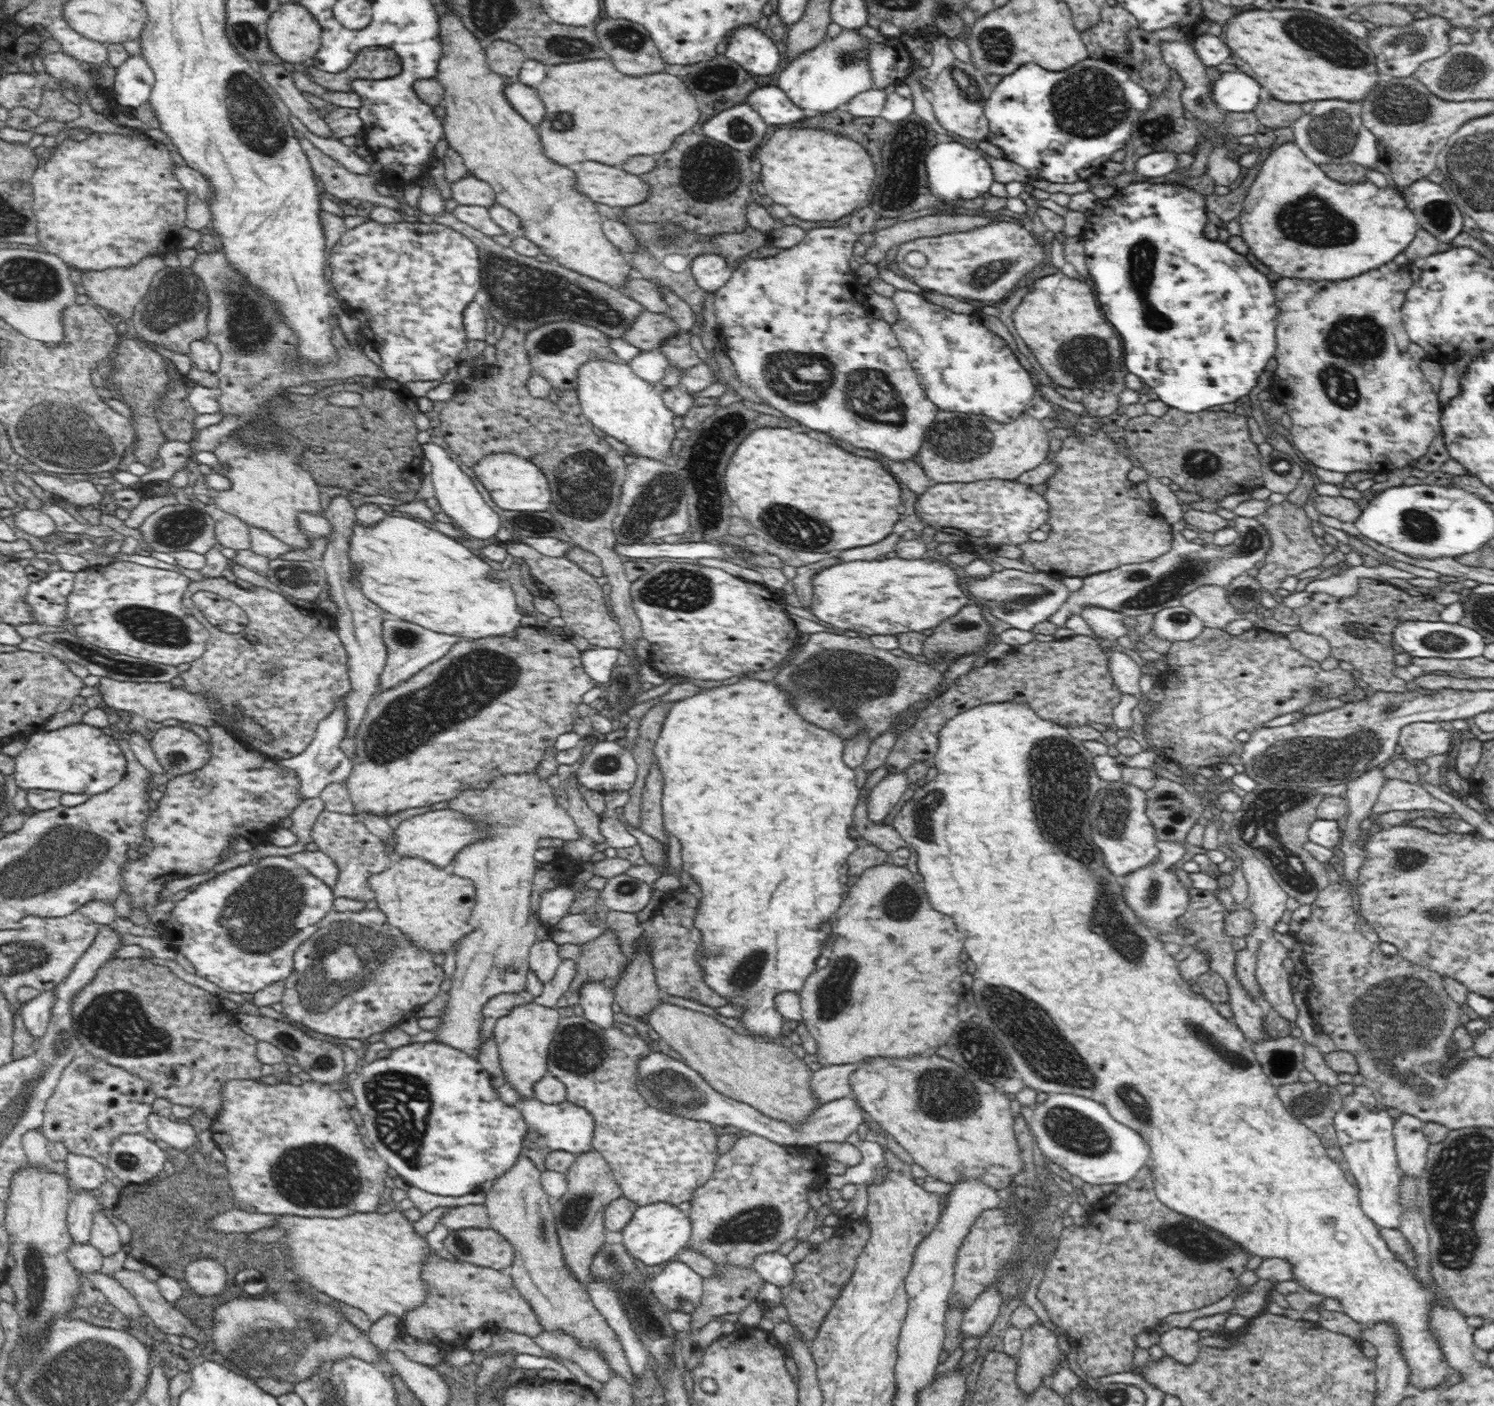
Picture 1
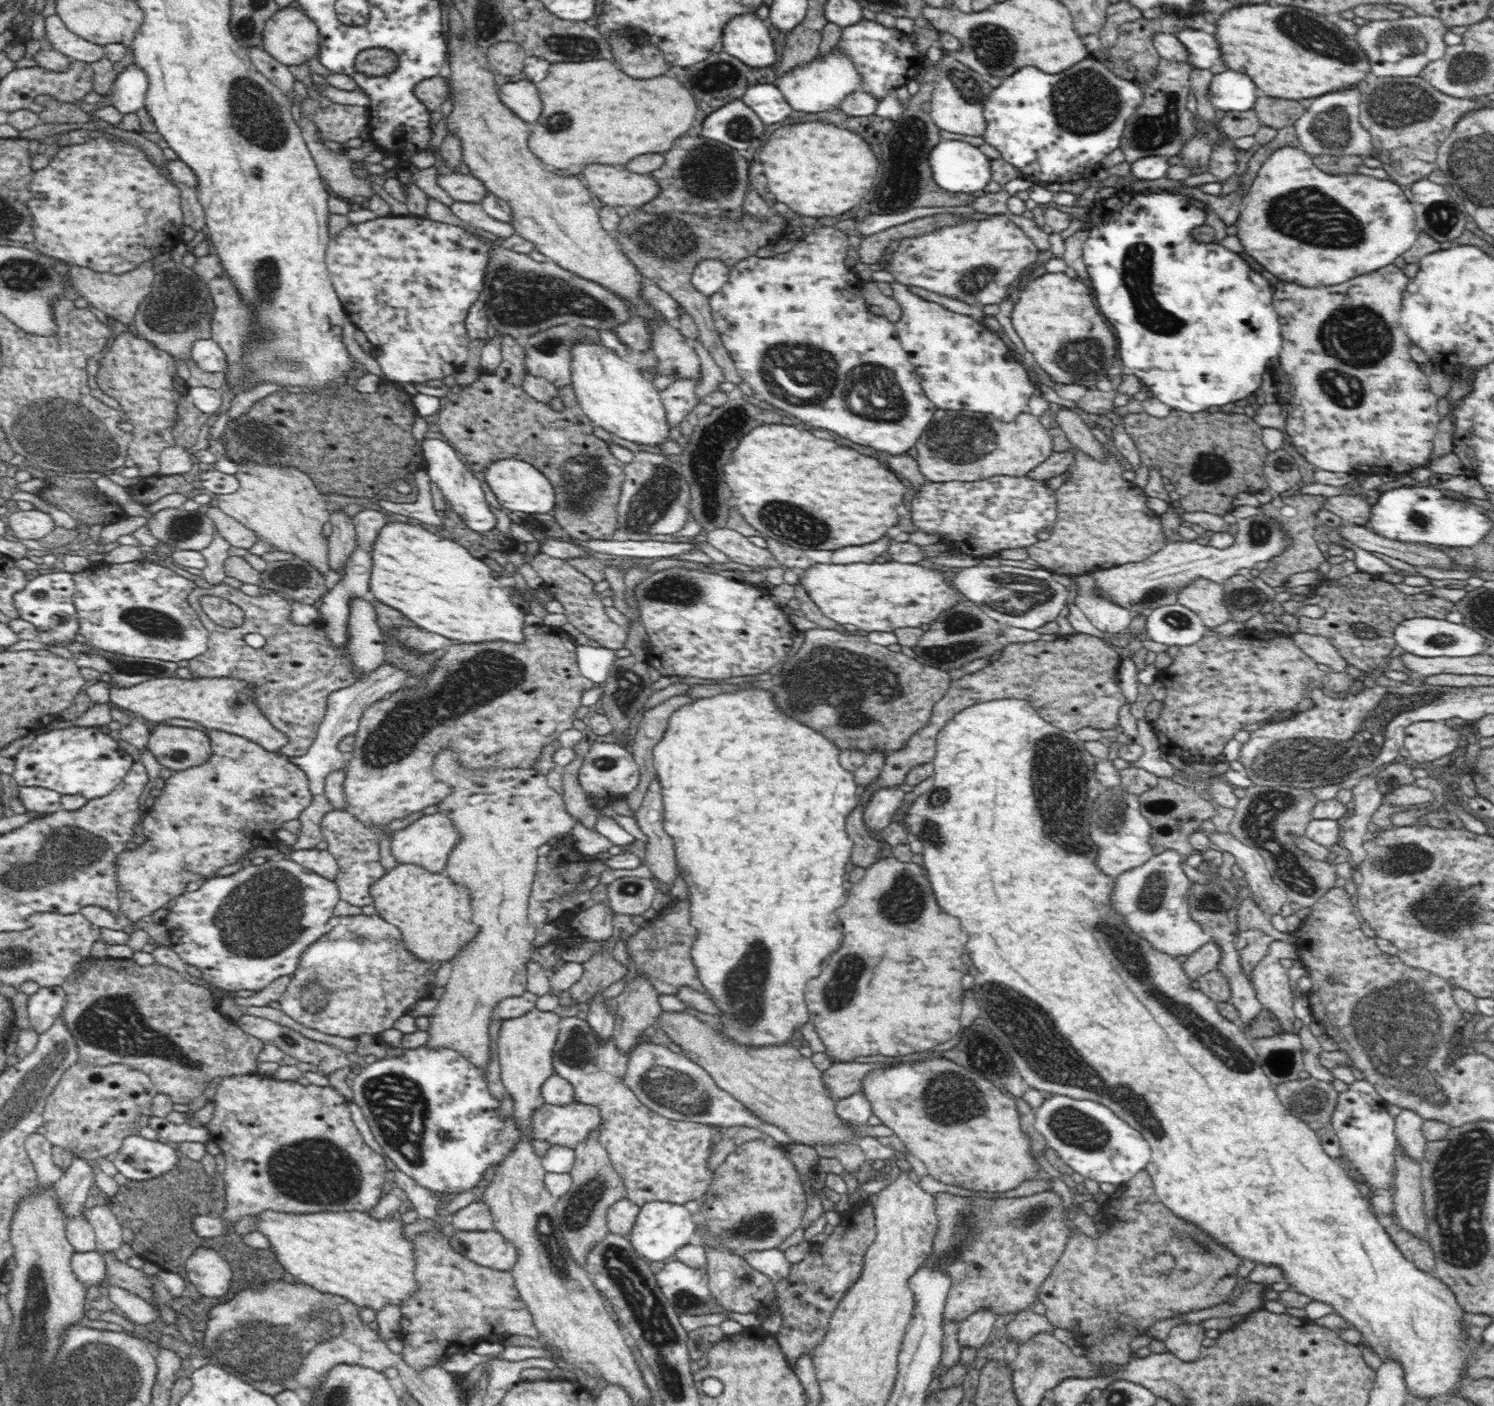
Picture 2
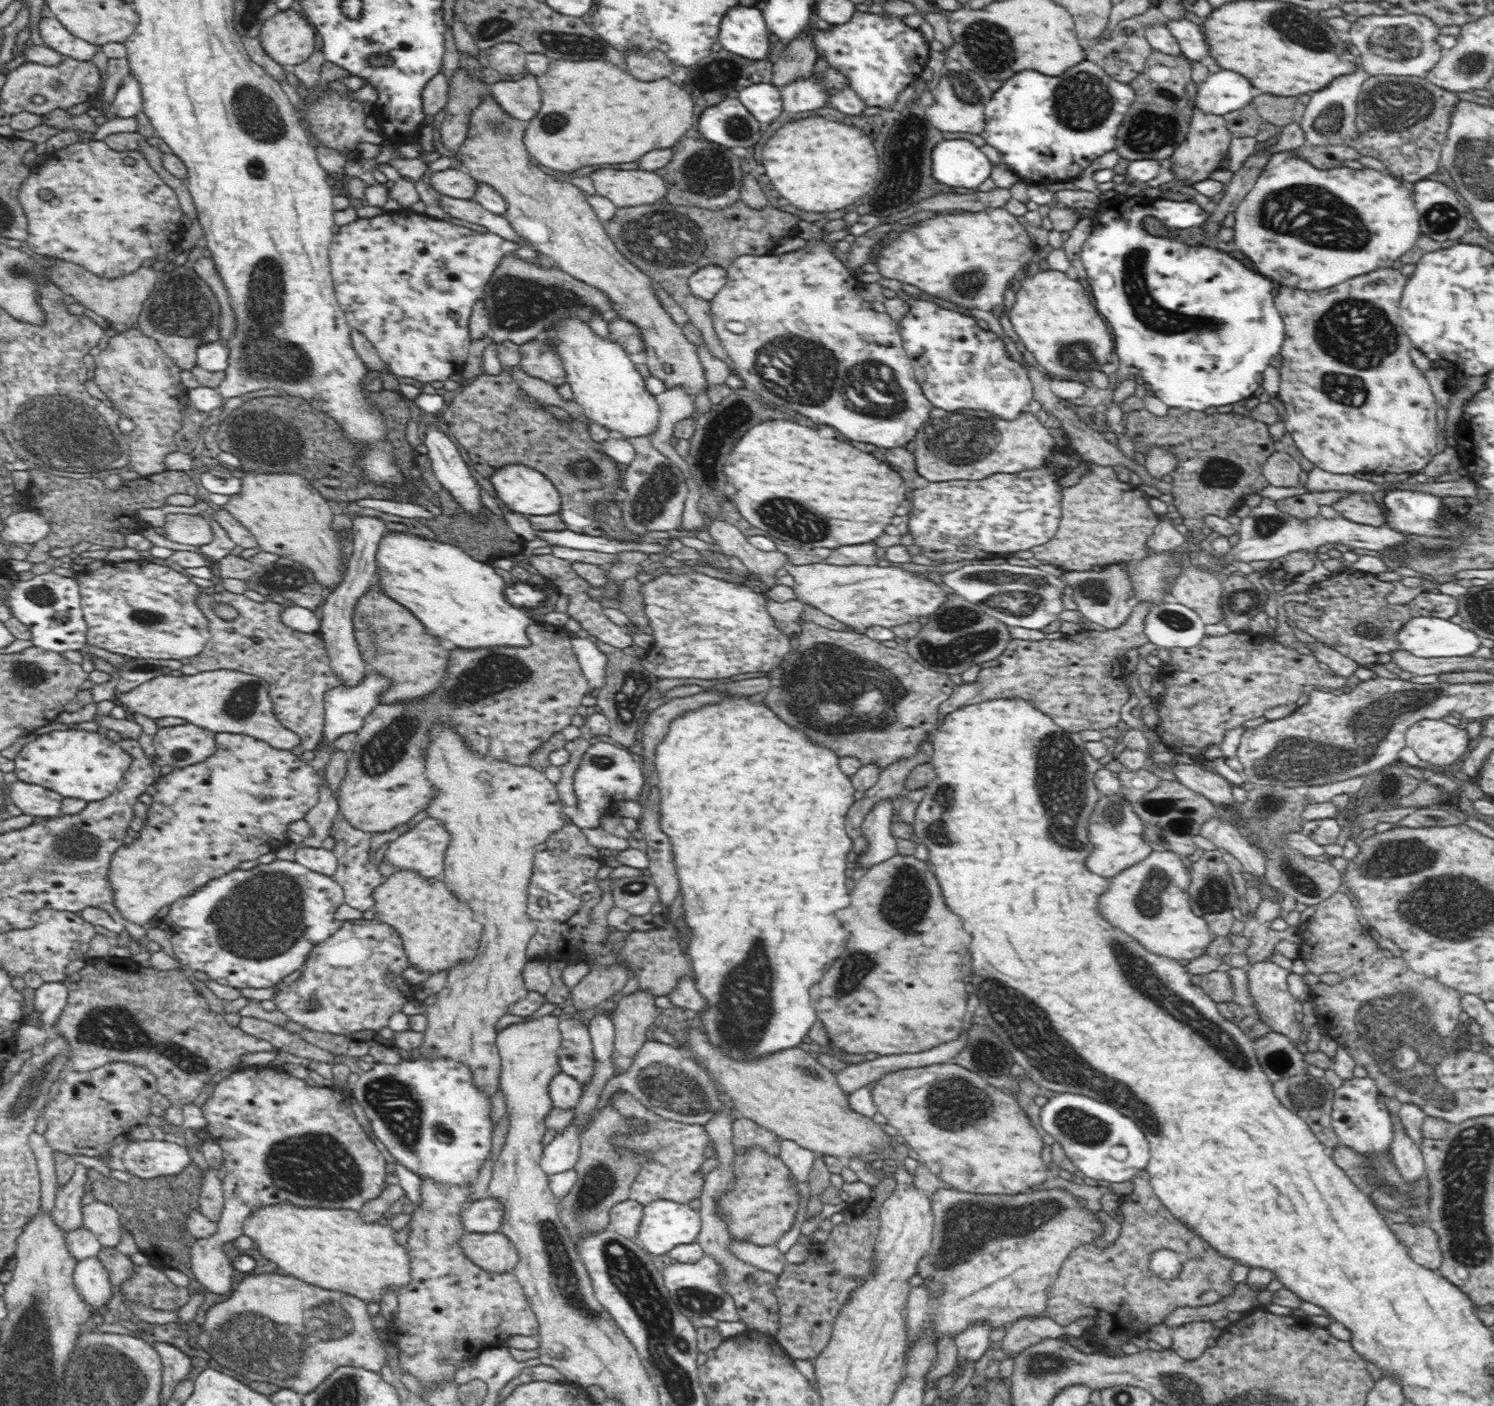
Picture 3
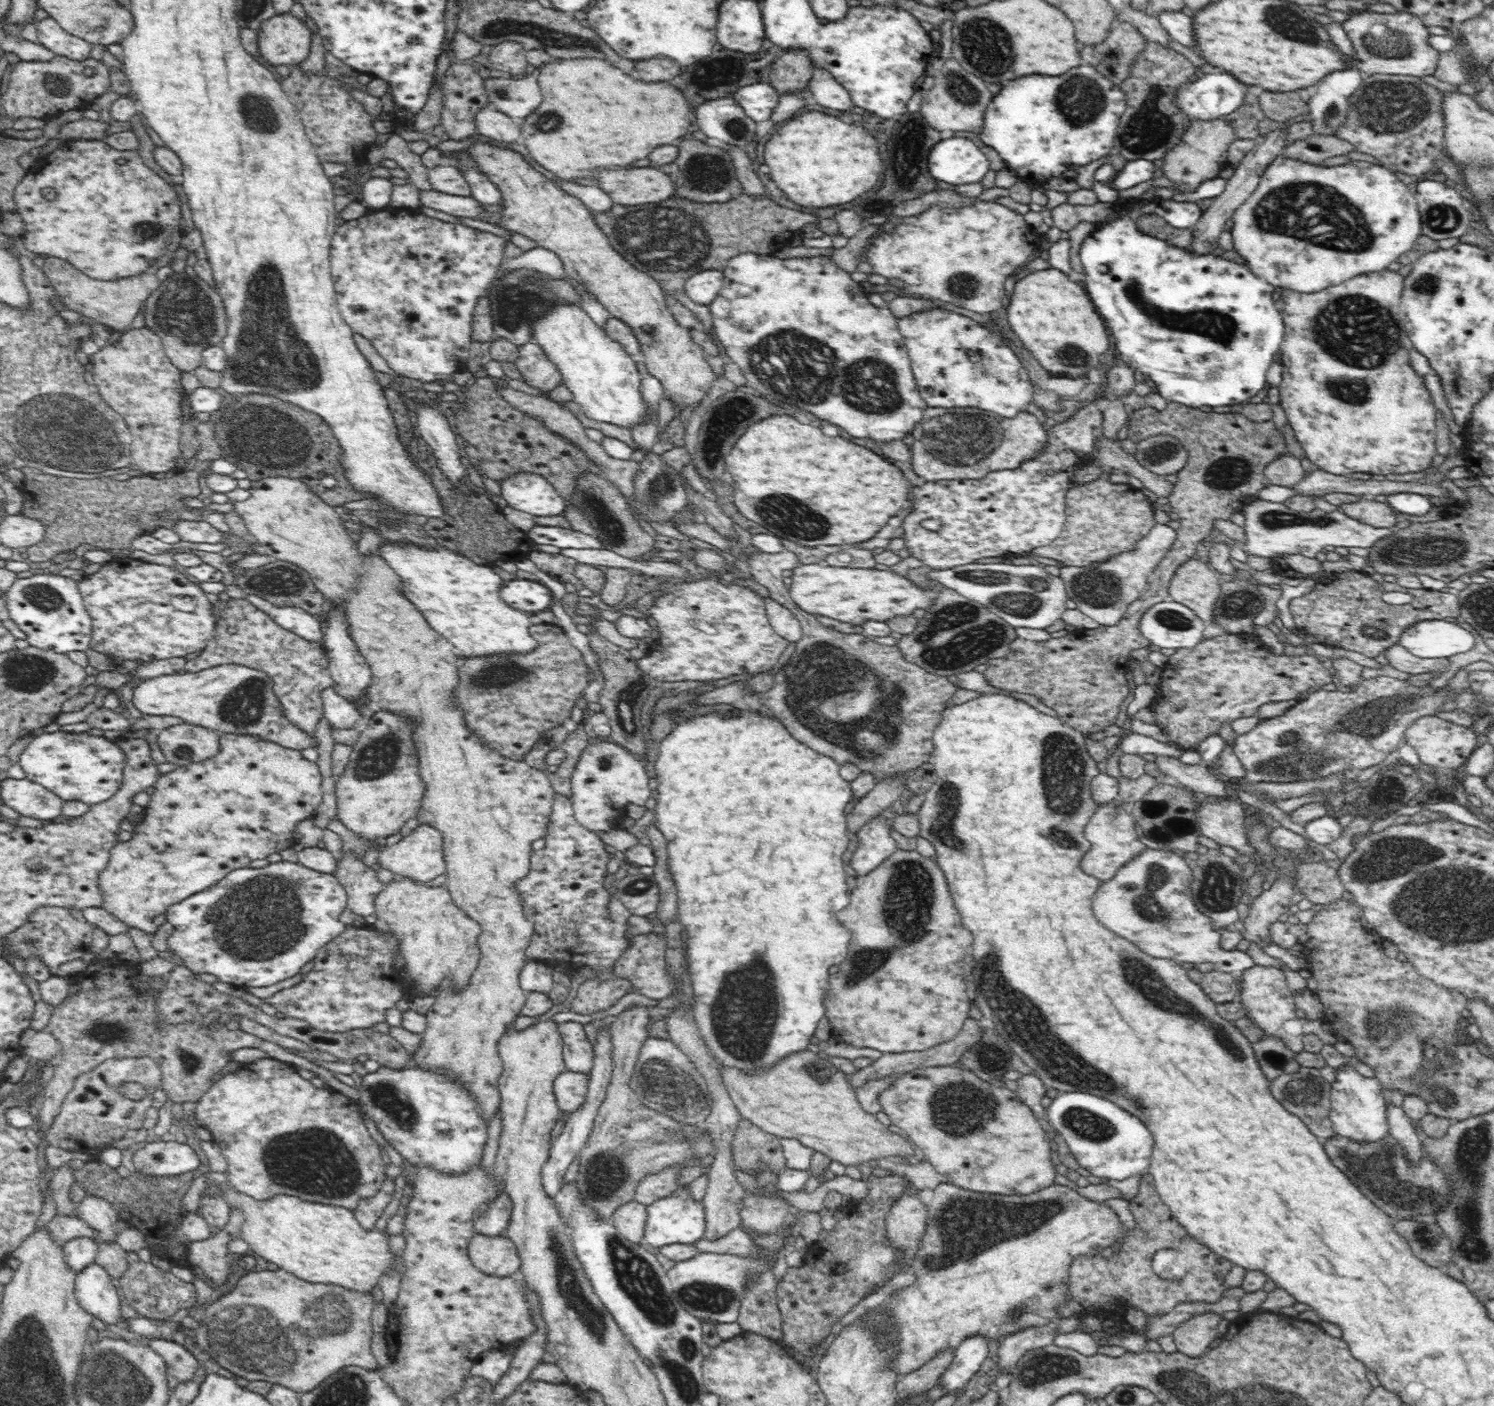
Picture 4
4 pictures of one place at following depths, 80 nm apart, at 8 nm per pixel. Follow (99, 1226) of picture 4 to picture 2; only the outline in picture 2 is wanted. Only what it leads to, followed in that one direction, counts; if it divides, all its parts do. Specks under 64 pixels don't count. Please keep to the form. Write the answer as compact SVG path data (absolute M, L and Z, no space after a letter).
M108 1204L94 1206L83 1210L83 1216L90 1223L96 1235L96 1250L116 1251L123 1243L122 1226L118 1223L116 1214Z

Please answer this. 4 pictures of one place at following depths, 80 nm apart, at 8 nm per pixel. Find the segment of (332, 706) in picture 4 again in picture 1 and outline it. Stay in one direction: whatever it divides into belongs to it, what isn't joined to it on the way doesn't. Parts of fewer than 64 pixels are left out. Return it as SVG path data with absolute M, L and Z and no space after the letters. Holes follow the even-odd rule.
M385 617L382 622L382 638L388 650L387 662L380 674L380 692L395 688L406 680L409 680L428 666L434 660L440 660L444 654L448 654L450 648L462 640L461 637L450 634L430 632L422 626L404 622L404 620L388 620ZM344 697L340 704L336 704L336 710L324 718L317 726L315 737L312 742L299 754L287 759L278 759L276 763L284 767L290 767L298 776L301 785L301 798L318 798L330 782L343 782L345 784L348 776L353 771L353 761L348 755L340 750L340 743L347 731L347 712Z

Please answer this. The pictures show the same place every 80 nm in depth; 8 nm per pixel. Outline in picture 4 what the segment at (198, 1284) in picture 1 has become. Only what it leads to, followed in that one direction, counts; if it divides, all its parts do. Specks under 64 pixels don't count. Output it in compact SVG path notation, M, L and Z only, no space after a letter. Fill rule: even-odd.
M269 1058L257 1059L253 1062L244 1064L241 1070L233 1070L230 1074L223 1075L208 1090L206 1094L196 1103L194 1116L198 1120L198 1127L208 1128L212 1134L213 1142L220 1148L222 1155L227 1159L228 1177L226 1184L232 1191L239 1192L245 1196L250 1196L258 1201L266 1201L274 1196L294 1196L305 1202L314 1202L316 1204L324 1204L328 1206L338 1206L353 1211L357 1208L358 1202L364 1198L370 1198L378 1194L378 1190L382 1188L386 1176L386 1164L382 1160L379 1145L376 1144L374 1138L371 1138L364 1118L360 1116L359 1105L349 1097L342 1095L332 1088L317 1088L311 1081L302 1078L300 1074L294 1070L292 1064ZM231 1208L230 1218L224 1228L206 1240L192 1242L188 1246L187 1256L191 1267L200 1268L204 1274L204 1280L213 1288L226 1282L229 1275L229 1267L226 1254L229 1252L226 1245L230 1240L241 1236L243 1214Z

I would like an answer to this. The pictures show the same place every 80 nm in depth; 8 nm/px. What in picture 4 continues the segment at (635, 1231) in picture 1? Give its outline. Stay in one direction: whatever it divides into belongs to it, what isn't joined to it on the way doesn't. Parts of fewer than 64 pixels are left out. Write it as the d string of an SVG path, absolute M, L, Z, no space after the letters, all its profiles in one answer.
M676 1190L672 1196L660 1198L656 1203L648 1206L644 1236L640 1245L651 1250L659 1250L667 1244L695 1244L706 1232L704 1206L692 1198L689 1190Z

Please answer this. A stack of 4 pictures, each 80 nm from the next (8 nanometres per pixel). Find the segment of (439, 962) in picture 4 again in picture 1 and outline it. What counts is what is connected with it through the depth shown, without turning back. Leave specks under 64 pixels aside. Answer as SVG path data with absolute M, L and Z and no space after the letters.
M409 856L396 858L390 868L386 868L378 874L372 874L368 878L368 884L375 892L377 908L386 915L388 923L402 931L402 934L407 936L417 948L432 952L434 955L438 952L447 953L448 950L452 950L452 946L458 940L448 940L448 938L458 936L458 928L462 928L468 922L475 905L475 886L469 878L456 876L449 872L446 867L436 868L427 860L417 856L414 858Z

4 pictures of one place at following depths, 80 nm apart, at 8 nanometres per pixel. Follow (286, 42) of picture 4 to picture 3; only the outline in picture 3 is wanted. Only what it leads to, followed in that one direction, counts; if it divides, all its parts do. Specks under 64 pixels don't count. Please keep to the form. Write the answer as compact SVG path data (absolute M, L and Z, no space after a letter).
M296 7L278 11L263 22L259 39L278 64L302 64L319 46L314 26Z

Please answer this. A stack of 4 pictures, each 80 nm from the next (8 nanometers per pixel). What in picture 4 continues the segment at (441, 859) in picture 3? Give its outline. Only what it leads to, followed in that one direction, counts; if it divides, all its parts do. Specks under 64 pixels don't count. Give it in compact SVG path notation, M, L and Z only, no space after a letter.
M419 824L410 835L379 852L377 864L397 877L405 876L418 882L428 882L446 873L442 833L429 824Z

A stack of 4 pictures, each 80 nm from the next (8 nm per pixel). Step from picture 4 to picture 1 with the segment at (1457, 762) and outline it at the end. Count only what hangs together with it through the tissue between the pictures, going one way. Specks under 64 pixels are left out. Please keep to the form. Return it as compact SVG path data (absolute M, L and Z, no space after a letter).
M1416 722L1401 729L1399 744L1406 756L1419 763L1428 756L1448 753L1452 746L1450 733L1438 723Z

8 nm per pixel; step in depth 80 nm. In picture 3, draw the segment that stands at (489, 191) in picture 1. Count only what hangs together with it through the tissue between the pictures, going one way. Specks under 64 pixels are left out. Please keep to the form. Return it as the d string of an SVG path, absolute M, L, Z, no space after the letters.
M448 167L440 172L434 172L430 176L430 183L440 195L454 199L475 199L478 192L478 182L472 179L463 168L457 170L457 168Z

